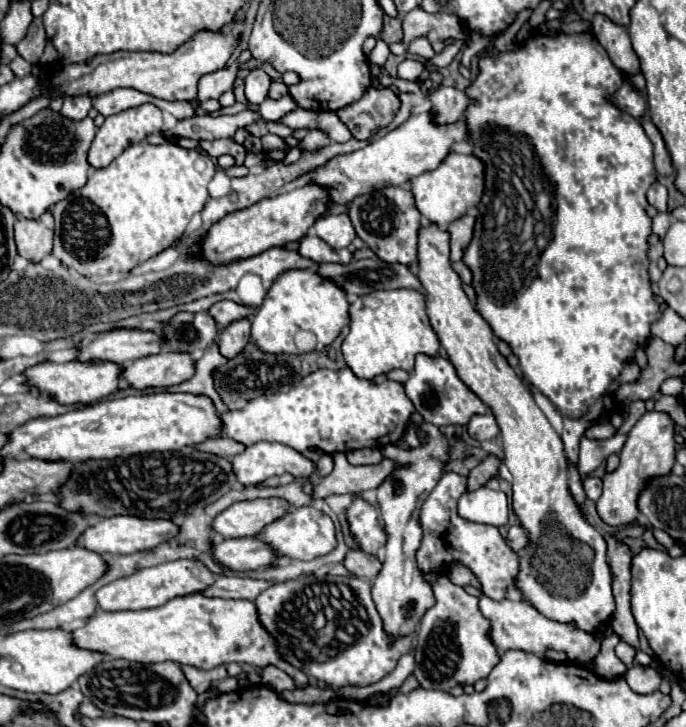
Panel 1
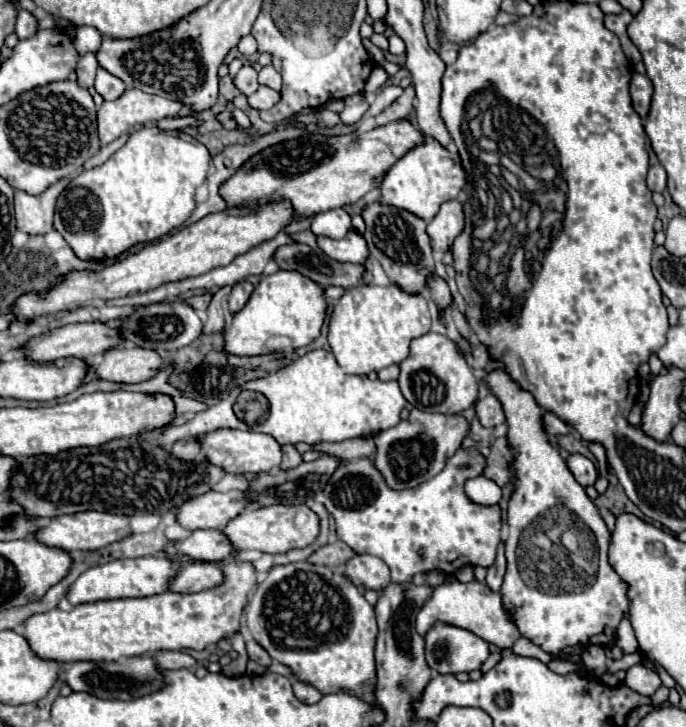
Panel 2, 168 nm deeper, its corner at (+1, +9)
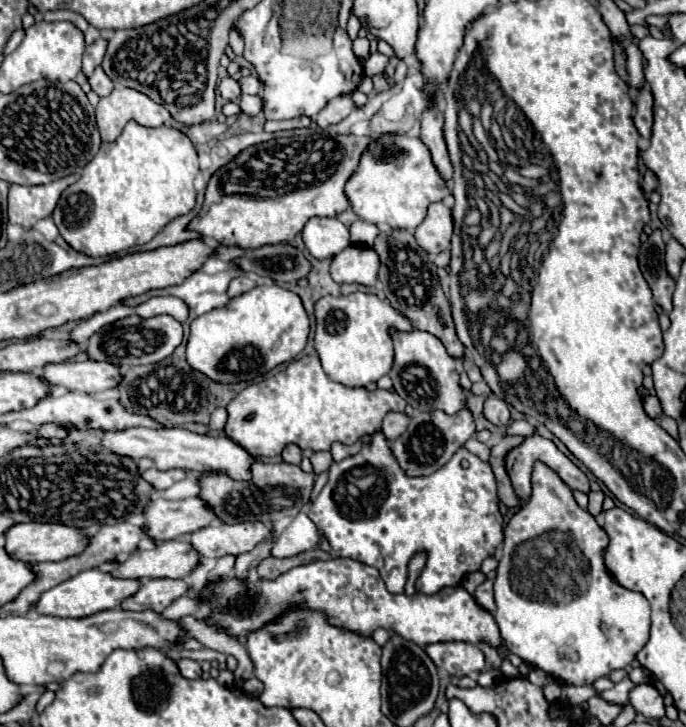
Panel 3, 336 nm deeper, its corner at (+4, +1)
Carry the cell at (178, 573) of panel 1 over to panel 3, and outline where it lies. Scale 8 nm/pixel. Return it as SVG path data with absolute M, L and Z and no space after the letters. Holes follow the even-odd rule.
M97 568L91 570L83 570L77 576L69 578L67 582L47 590L39 604L37 604L37 612L39 614L49 614L49 616L61 616L61 618L83 618L83 616L91 616L95 612L101 610L111 610L111 608L119 608L119 602L123 602L123 598L129 598L131 594L135 594L135 590L139 590L141 582L139 580L131 580L131 578L115 578L109 572L101 572Z

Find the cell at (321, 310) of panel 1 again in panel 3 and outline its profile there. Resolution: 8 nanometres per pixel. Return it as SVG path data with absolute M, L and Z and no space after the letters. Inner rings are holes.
M277 284L255 286L253 290L231 298L225 308L211 310L191 324L187 362L211 380L223 384L247 382L301 354L309 330L309 316L295 292Z

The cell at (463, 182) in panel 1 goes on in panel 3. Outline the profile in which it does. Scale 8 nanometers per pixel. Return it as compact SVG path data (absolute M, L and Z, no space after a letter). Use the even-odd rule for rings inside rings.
M395 134L393 138L379 136L369 144L357 172L345 186L345 194L361 220L413 232L423 222L427 206L431 202L441 202L449 194L449 186L439 170L435 170L431 152L419 138Z

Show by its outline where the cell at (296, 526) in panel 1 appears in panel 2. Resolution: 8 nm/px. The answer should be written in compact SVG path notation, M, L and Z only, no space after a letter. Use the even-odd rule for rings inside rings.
M249 503L236 518L232 518L222 534L228 538L230 546L240 550L260 550L260 552L286 552L292 548L302 548L314 542L318 536L318 516L304 504L275 504L262 507Z

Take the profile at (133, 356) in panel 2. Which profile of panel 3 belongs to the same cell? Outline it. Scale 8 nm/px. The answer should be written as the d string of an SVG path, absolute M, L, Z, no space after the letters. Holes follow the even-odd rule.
M61 362L47 364L43 368L43 378L53 386L65 386L73 392L103 392L115 388L119 384L119 366L111 366L111 362Z

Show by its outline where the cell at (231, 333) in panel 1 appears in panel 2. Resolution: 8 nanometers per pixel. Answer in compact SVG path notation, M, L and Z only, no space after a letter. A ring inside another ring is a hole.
M238 282L232 286L232 292L230 292L230 302L228 302L228 308L230 308L230 314L234 314L234 310L240 310L244 304L246 304L246 298L250 298L254 286L252 282Z

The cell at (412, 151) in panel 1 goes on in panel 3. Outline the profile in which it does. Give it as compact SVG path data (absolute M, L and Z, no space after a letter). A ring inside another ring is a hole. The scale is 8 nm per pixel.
M311 126L299 132L299 136L277 138L257 146L245 148L233 162L219 168L207 186L203 208L189 224L189 228L197 230L203 238L213 238L223 246L241 246L241 248L259 248L265 244L281 244L291 242L303 226L313 216L339 216L349 208L347 194L343 186L347 178L355 174L355 166L359 166L359 158L363 150L373 142L369 136L329 136L325 130Z

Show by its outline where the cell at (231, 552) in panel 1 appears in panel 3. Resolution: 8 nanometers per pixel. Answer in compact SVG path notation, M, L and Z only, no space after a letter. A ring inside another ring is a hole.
M169 540L169 542L157 544L155 550L131 554L125 562L121 562L121 566L113 572L113 576L117 578L185 578L197 568L199 560L201 556L195 554L195 550L191 550L191 542Z

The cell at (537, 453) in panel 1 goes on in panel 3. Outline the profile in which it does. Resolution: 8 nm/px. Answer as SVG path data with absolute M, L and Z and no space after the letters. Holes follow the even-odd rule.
M535 462L535 470L531 476L531 488L533 488L531 498L521 506L519 512L513 514L513 518L505 526L503 556L499 558L499 568L497 568L497 578L495 578L495 604L497 604L495 622L497 622L497 626L501 630L501 638L505 640L505 646L509 648L511 654L517 654L527 664L549 672L555 680L561 680L565 684L575 684L575 686L593 684L597 678L607 676L611 670L627 668L631 664L631 660L635 658L635 654L645 646L645 642L649 638L649 602L645 600L645 596L641 592L627 590L609 576L609 572L603 564L603 550L607 548L607 542L609 542L605 530L595 522L595 518L587 510L583 510L575 502L571 488L555 474L555 470L551 470L549 466L543 466L543 462Z

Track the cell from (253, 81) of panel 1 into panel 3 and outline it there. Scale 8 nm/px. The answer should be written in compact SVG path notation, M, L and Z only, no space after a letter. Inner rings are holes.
M227 76L227 78L223 78L223 80L219 82L219 92L221 92L221 96L223 96L225 100L239 104L239 98L241 98L241 84L239 84L235 78Z

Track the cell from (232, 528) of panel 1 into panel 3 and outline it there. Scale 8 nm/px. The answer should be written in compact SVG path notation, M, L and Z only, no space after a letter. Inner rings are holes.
M201 498L187 500L153 500L147 508L147 534L153 540L175 540L187 538L195 530L209 526L215 520L215 514L203 506Z

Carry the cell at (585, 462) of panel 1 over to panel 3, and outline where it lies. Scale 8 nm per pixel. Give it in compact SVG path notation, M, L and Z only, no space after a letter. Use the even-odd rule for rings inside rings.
M647 396L647 398L643 400L643 408L645 408L645 414L647 414L649 418L653 418L653 420L657 420L657 418L661 416L661 406L659 406L657 396Z

